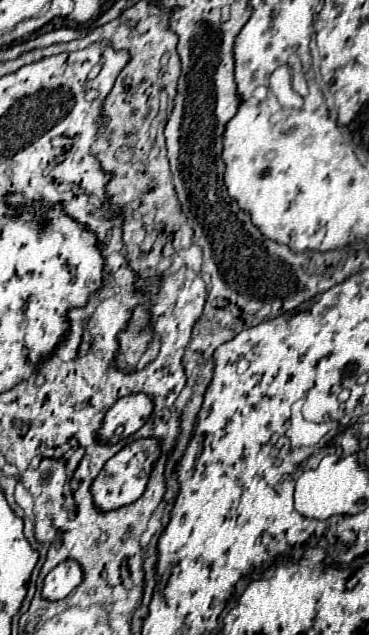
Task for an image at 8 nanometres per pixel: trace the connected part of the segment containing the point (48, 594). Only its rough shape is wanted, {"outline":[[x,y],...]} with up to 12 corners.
{"outline":[[65,560],[45,576],[41,594],[63,600],[81,584],[81,566]]}

